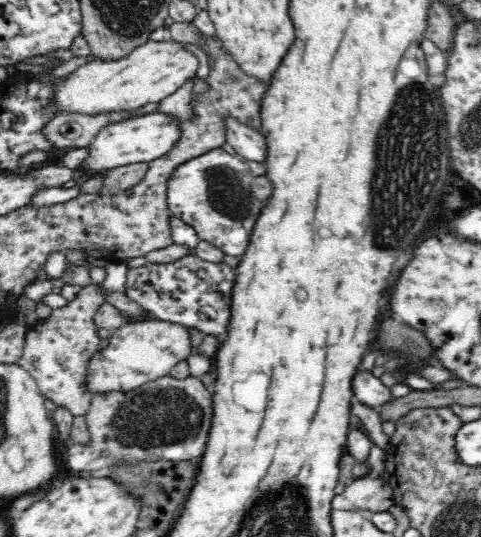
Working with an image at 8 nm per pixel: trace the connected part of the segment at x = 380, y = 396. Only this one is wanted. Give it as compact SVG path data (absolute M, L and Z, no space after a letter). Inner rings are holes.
M360 368L352 378L352 392L366 406L382 406L392 400L390 387L385 386L371 371Z

